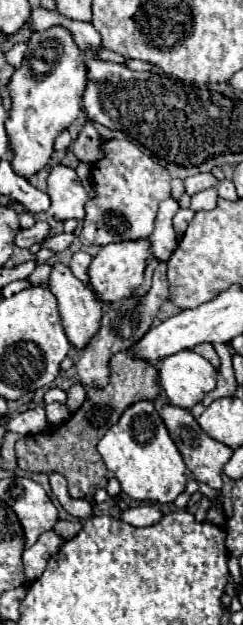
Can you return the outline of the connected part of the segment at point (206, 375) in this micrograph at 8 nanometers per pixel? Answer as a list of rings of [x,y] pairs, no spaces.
[[[183,350],[161,360],[159,378],[169,402],[191,410],[215,388],[217,370],[195,350]]]

